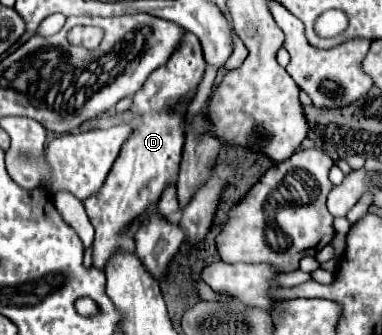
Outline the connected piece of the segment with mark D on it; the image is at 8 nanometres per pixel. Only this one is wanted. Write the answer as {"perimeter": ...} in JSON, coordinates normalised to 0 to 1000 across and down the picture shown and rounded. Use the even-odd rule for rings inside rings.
{"perimeter":[[[484,93],[469,140],[442,170],[432,194],[395,218],[380,254],[353,278],[338,331],[359,355],[343,403],[322,427],[312,469],[296,487],[296,504],[264,558],[254,588],[233,588],[223,600],[223,624],[233,660],[249,678],[249,725],[243,725],[243,797],[275,809],[285,773],[306,755],[348,755],[353,719],[327,707],[322,696],[338,672],[380,642],[395,618],[411,612],[427,570],[442,552],[463,546],[469,487],[484,427],[484,337],[516,272],[537,218],[537,176],[516,110]]]}

